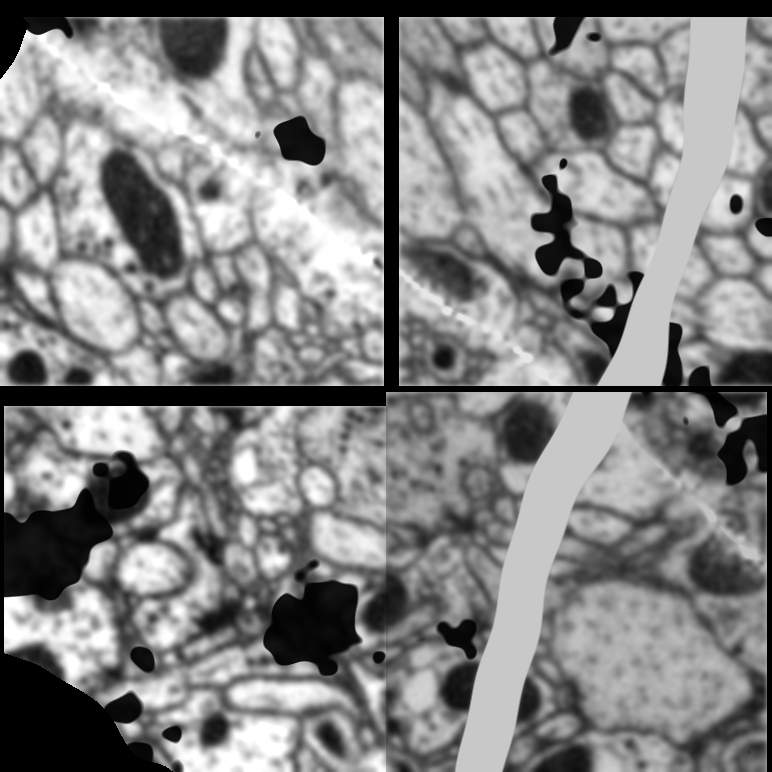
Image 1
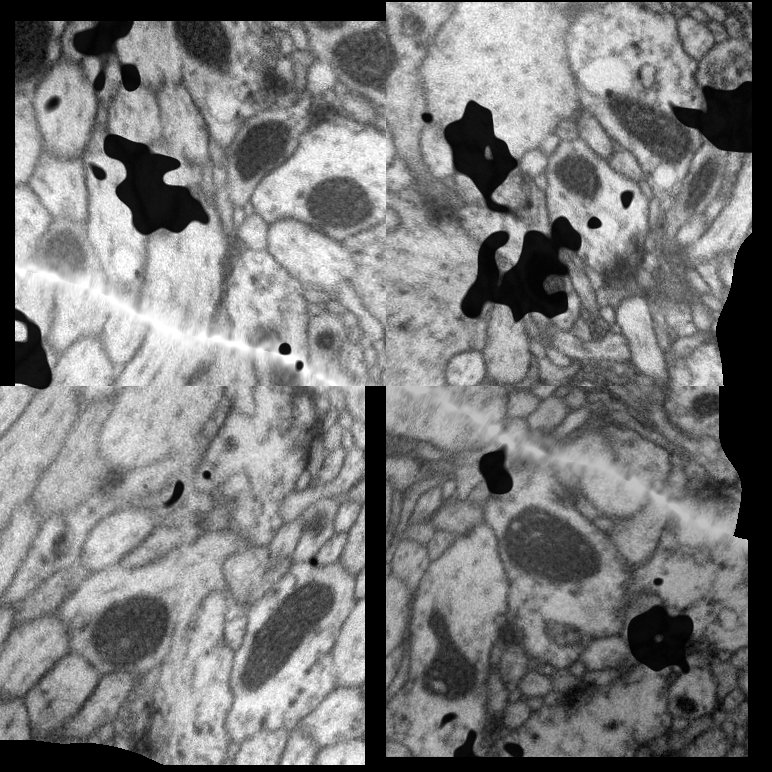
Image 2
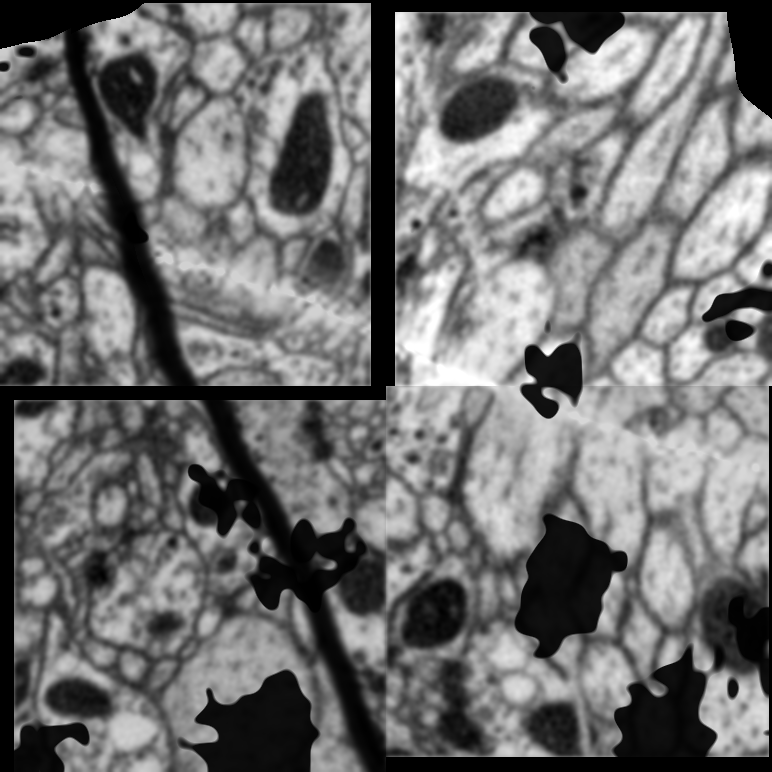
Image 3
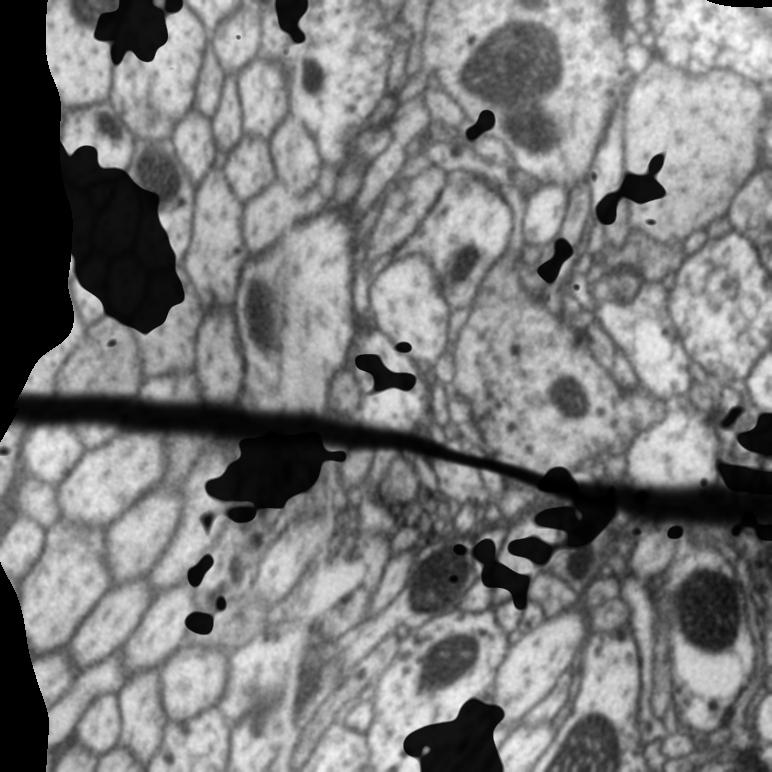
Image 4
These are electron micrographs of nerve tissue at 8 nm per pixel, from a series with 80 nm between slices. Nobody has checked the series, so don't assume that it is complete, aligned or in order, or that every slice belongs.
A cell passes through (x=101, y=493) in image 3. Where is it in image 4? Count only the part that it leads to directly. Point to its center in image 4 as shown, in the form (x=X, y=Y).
(x=767, y=387)

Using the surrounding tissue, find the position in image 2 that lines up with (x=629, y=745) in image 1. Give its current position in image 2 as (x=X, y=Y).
(x=578, y=62)

